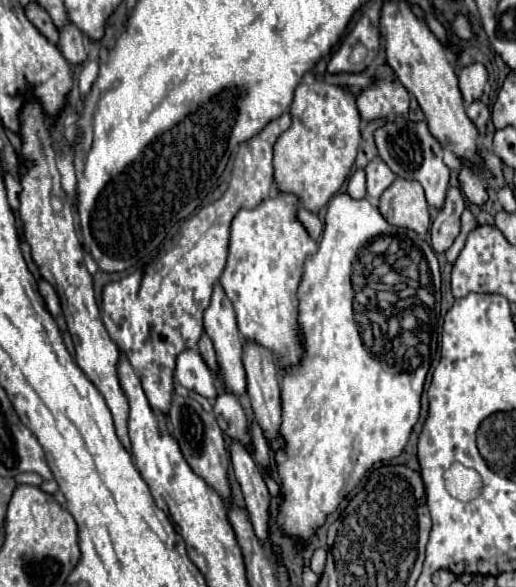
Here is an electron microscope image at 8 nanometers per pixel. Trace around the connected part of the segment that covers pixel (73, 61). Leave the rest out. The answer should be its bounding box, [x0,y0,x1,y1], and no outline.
[59,23,87,65]

